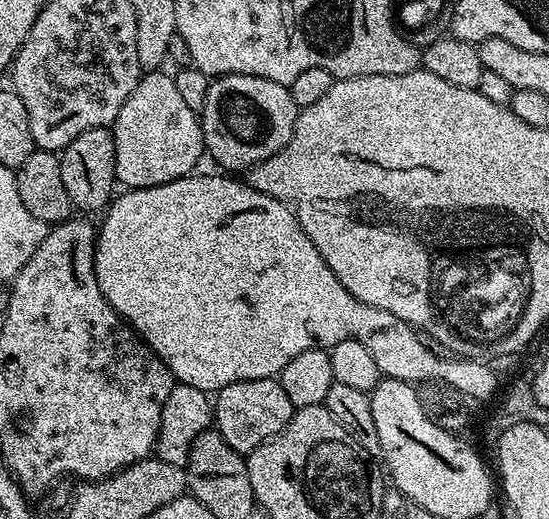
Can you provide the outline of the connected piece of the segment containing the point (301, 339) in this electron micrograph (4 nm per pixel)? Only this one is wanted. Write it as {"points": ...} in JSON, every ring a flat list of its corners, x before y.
{"points":[[188,175,179,177,169,183,161,183,144,189,127,189,123,194,116,196,106,206,107,218,103,221,103,229,98,230,95,243,95,278,101,287,101,291,123,320,143,338,144,343,158,355,170,371,172,378,178,384,197,387,203,393,211,395,216,391,224,389,229,383,248,381,249,379,265,379,275,377,296,355,301,351,310,349,330,350,337,343,352,337,357,339,371,352,373,359,377,359,377,367,383,377,392,377,398,381,409,381,420,383,442,383,450,387,456,394,462,395,467,389,467,373,473,367,473,359,467,355,459,355,456,361,450,361,447,357,438,357,429,346,423,345,418,332,412,326,405,324,397,315,389,315,389,311,381,311,381,307,373,307,369,303,361,303,349,293,329,271,329,263,321,259,321,251,313,247,313,239,305,235,301,223,297,223,294,213,287,206,282,205,277,199,257,191,253,186,248,185,246,180,234,181,234,176,219,175,223,177,199,177,200,175]]}

